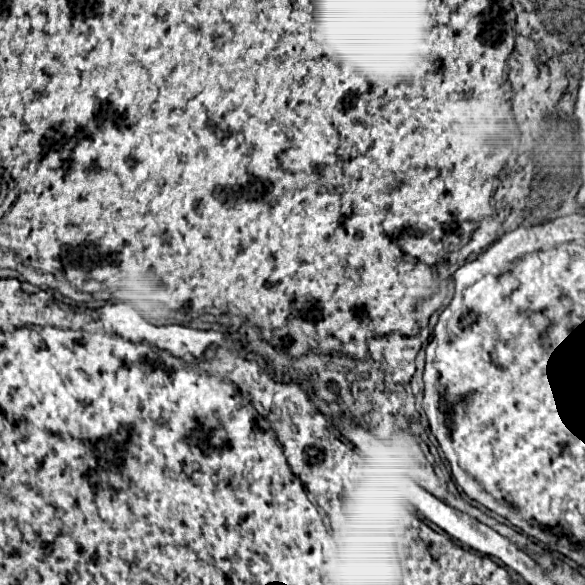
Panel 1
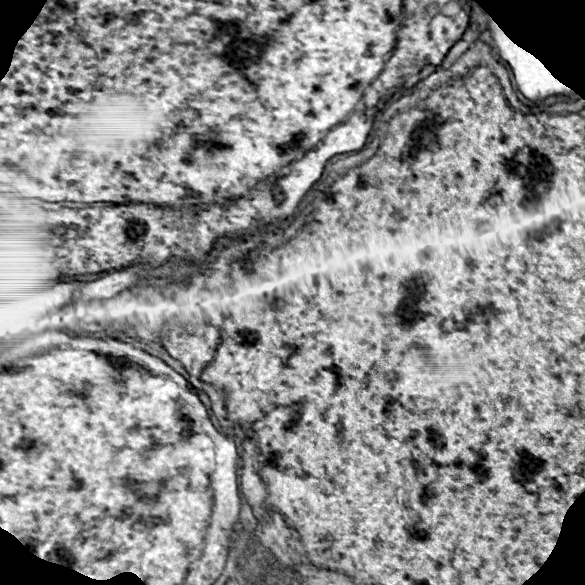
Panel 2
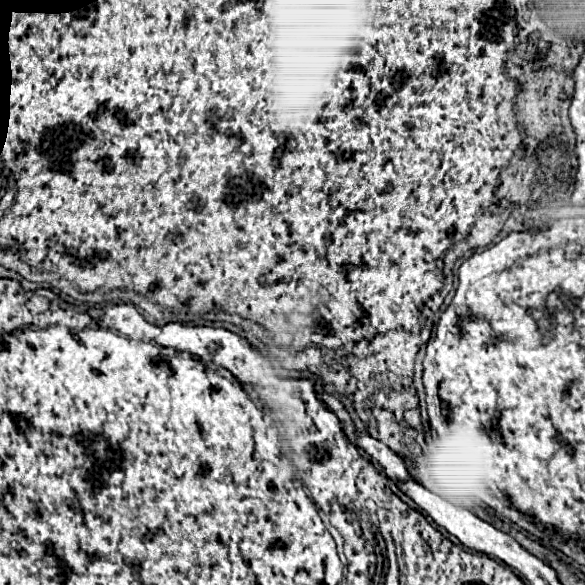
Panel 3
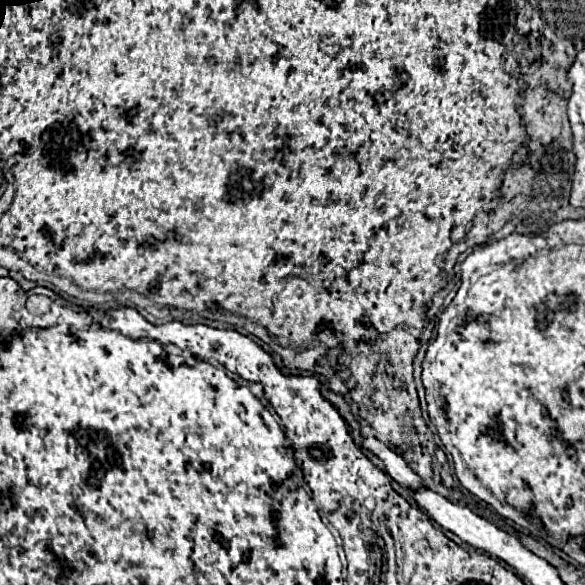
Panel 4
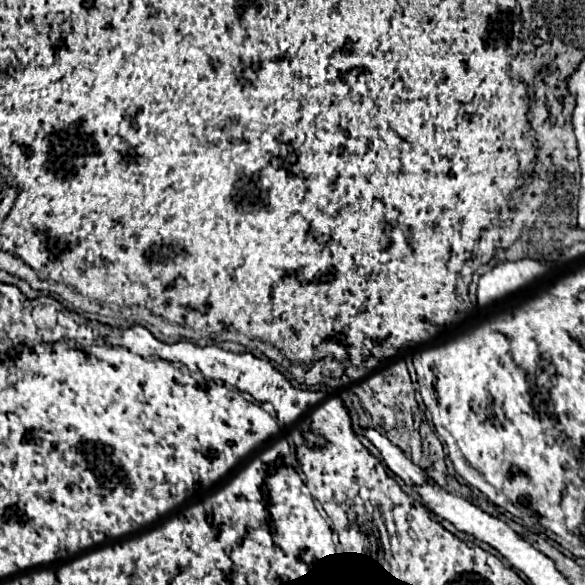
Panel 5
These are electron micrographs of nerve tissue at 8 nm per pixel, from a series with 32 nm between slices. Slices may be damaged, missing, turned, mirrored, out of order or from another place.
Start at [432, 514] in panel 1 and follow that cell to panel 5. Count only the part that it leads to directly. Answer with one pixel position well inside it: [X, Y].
[461, 514]

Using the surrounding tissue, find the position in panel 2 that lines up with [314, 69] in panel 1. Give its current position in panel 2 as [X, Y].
[480, 425]

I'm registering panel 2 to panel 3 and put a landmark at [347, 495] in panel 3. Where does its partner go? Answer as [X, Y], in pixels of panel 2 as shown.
[84, 236]

